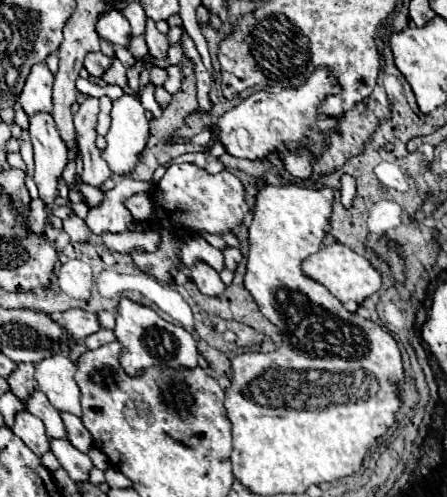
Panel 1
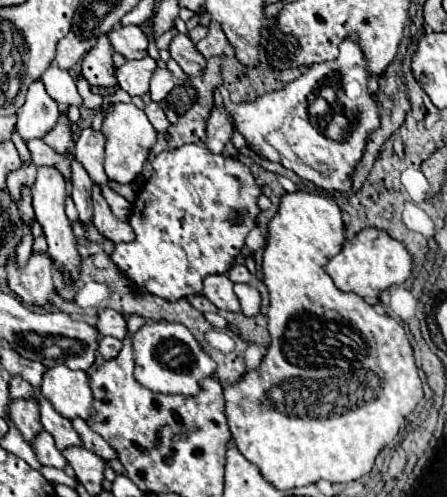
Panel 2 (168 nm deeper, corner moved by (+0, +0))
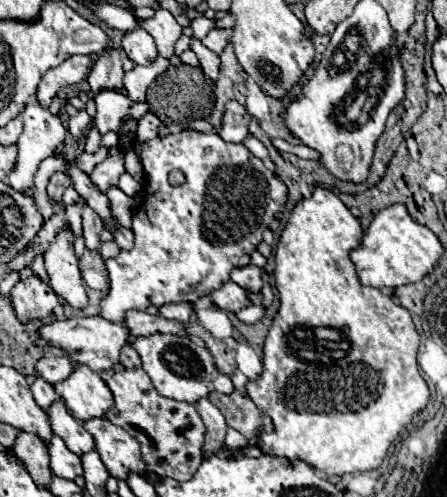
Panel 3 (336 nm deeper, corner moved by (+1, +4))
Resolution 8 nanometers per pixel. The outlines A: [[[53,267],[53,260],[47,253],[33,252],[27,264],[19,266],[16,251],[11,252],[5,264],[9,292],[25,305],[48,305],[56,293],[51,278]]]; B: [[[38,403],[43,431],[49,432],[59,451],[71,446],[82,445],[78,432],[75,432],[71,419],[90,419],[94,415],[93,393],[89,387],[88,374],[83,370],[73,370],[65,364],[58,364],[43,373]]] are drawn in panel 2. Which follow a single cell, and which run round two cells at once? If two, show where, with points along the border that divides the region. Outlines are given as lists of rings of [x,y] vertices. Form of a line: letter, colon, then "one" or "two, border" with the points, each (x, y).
A: one
B: two, border (40, 396), (43, 396), (56, 411), (70, 419)

